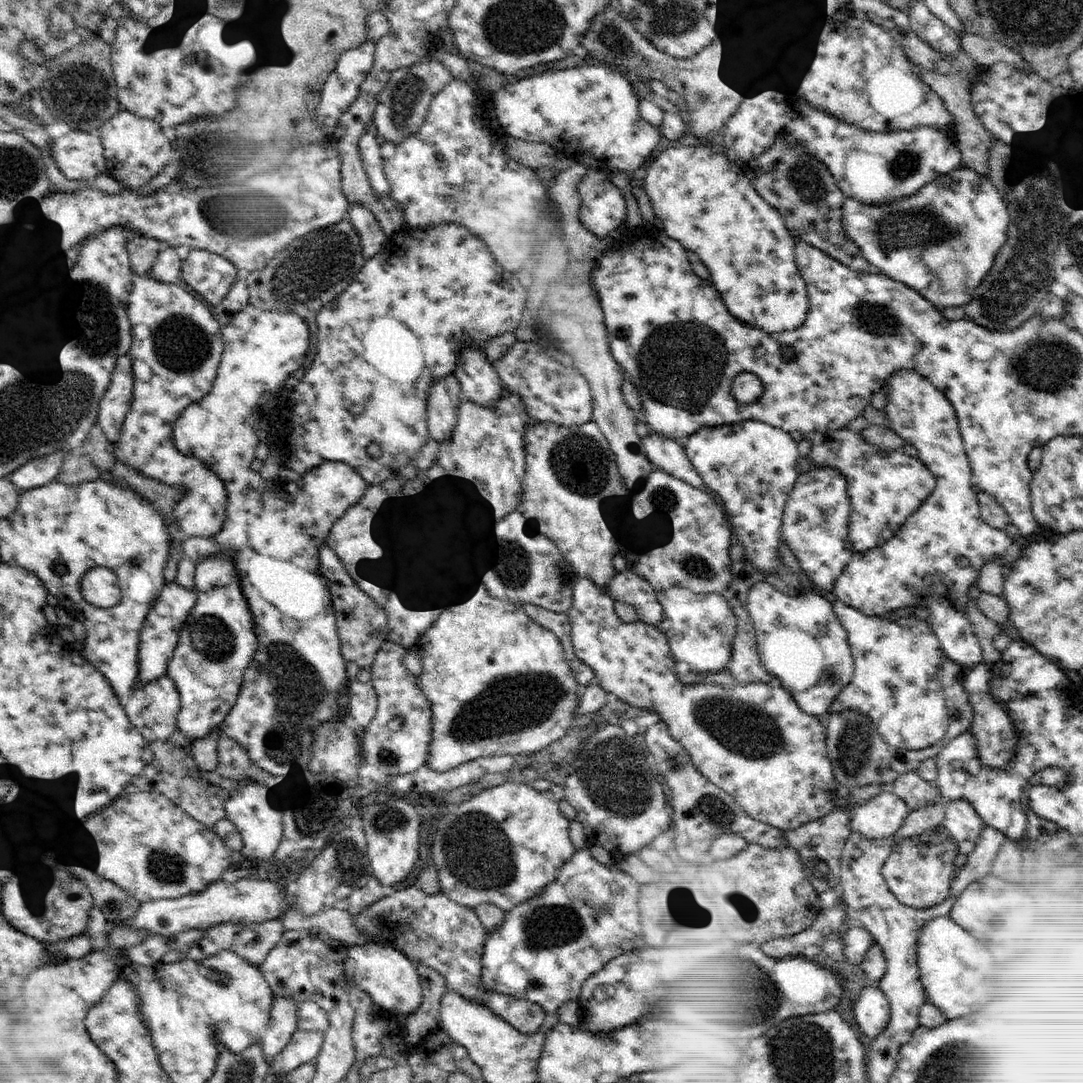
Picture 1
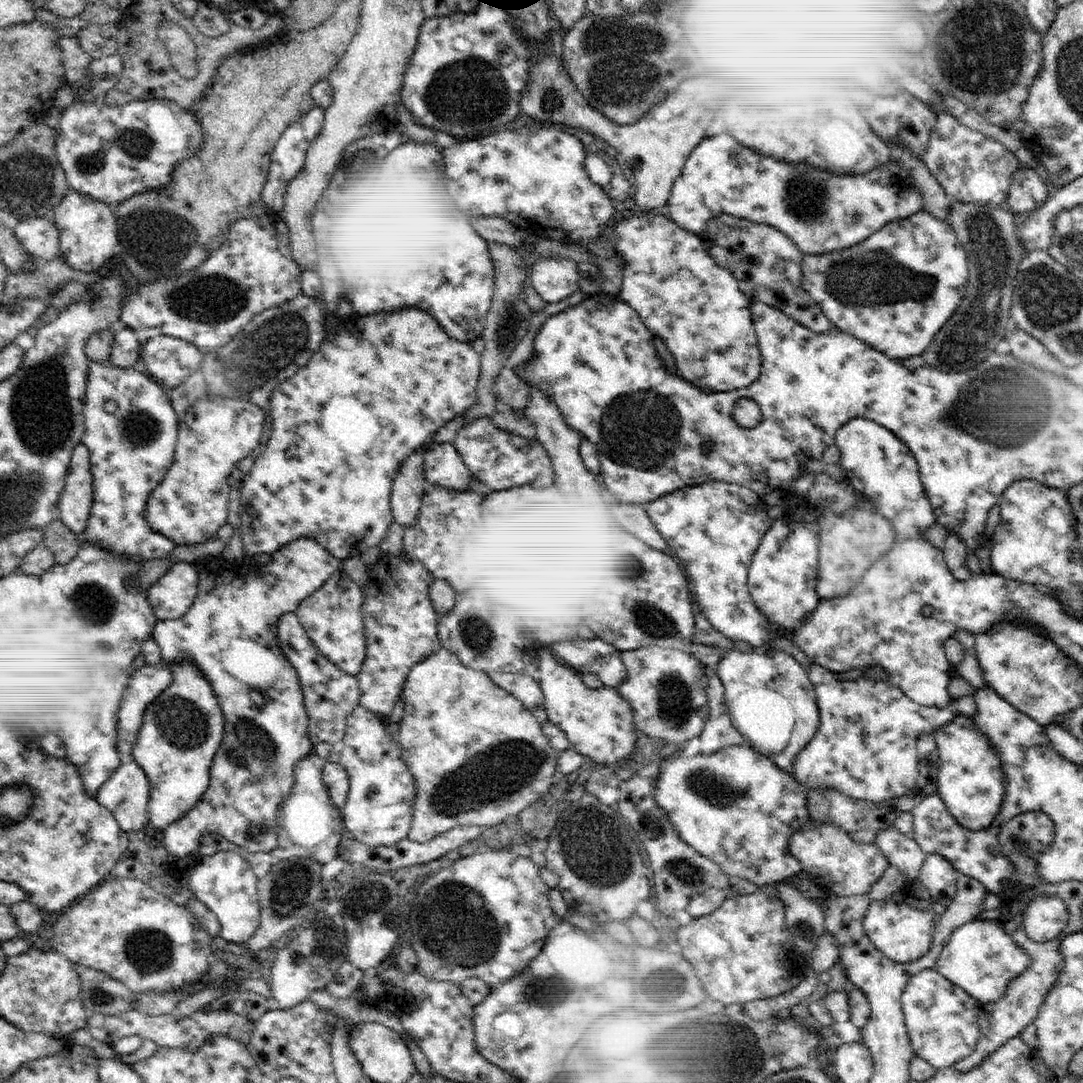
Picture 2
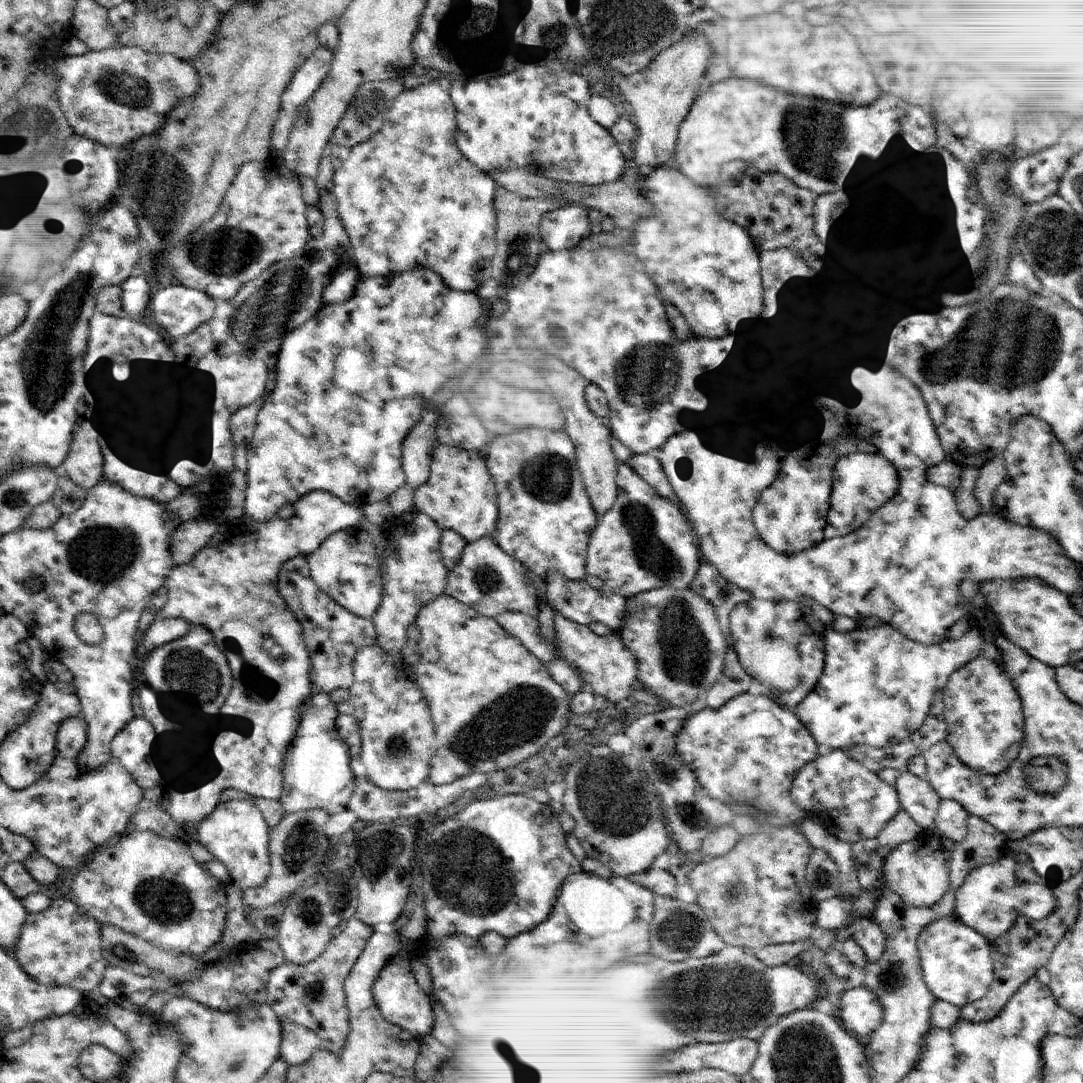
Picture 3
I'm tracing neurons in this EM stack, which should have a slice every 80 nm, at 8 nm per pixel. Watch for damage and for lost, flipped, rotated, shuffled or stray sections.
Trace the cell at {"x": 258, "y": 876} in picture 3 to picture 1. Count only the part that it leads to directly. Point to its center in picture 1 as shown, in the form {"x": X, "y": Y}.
{"x": 252, "y": 807}

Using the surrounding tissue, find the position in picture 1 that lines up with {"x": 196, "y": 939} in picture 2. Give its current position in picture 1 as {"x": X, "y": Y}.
{"x": 215, "y": 856}

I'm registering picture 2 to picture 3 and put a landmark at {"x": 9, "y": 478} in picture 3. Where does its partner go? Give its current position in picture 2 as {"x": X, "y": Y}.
{"x": 0, "y": 526}

